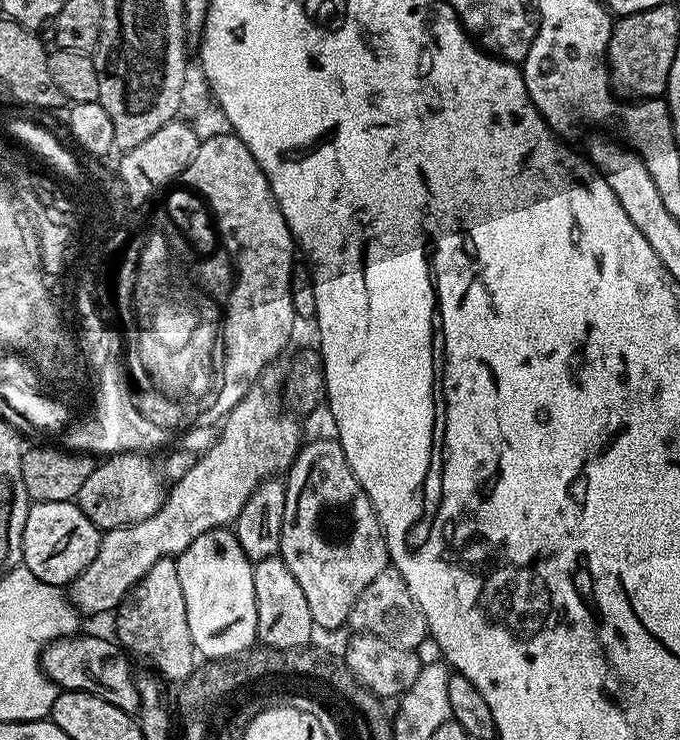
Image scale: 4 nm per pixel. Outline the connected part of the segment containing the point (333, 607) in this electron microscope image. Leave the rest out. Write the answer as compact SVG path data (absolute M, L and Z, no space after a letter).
M331 439L307 441L286 473L286 514L278 553L298 578L317 629L343 629L358 594L390 564L374 506L354 478L339 439Z

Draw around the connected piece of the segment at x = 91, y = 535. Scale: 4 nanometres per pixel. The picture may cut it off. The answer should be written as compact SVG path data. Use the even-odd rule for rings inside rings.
M32 502L28 505L26 527L22 529L22 564L42 578L42 582L57 586L71 585L94 562L100 545L101 529L86 518L79 503L66 502Z

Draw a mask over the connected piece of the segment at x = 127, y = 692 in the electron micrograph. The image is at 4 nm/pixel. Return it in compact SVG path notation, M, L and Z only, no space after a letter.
M84 635L63 636L61 640L53 640L51 644L47 644L40 656L41 668L61 689L70 692L92 692L124 712L139 713L140 696L125 649L115 639Z

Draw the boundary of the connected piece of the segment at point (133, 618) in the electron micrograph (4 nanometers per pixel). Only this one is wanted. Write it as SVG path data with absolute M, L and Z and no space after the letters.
M167 556L150 566L148 573L128 591L120 607L115 609L115 616L115 639L133 657L136 655L149 660L165 681L183 682L197 667L198 653L186 622L186 597L182 594L182 582L178 578L178 566L173 557Z

